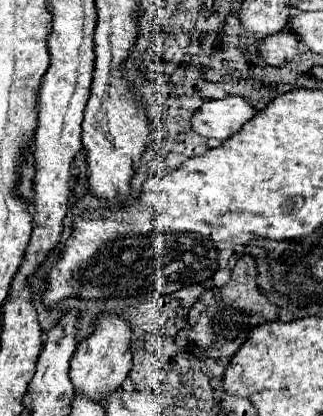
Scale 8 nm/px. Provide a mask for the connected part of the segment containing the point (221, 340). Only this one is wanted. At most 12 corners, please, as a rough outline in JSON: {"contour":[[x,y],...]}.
{"contour":[[243,255],[225,287],[189,311],[189,339],[207,357],[233,357],[253,327],[277,321]]}

